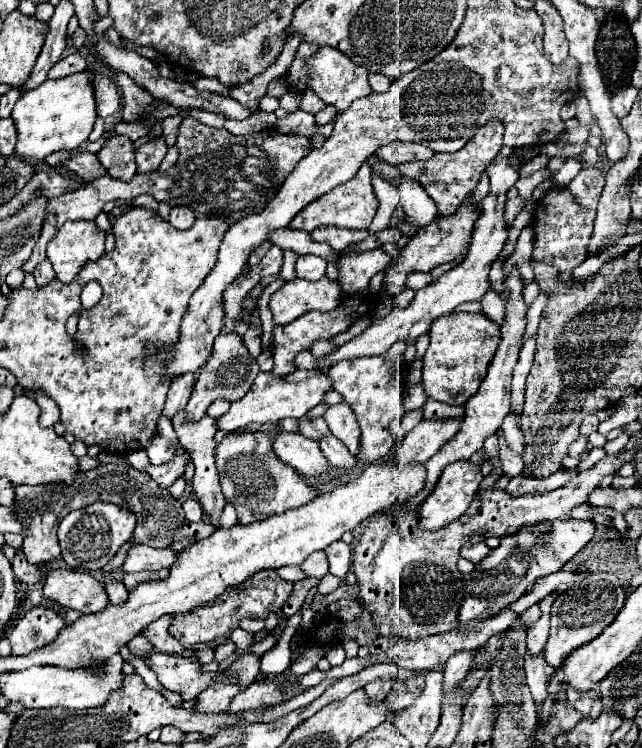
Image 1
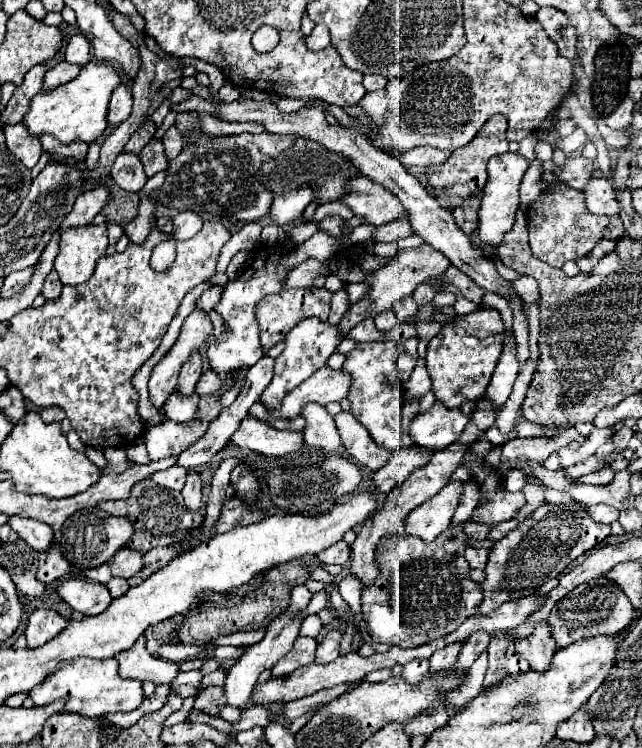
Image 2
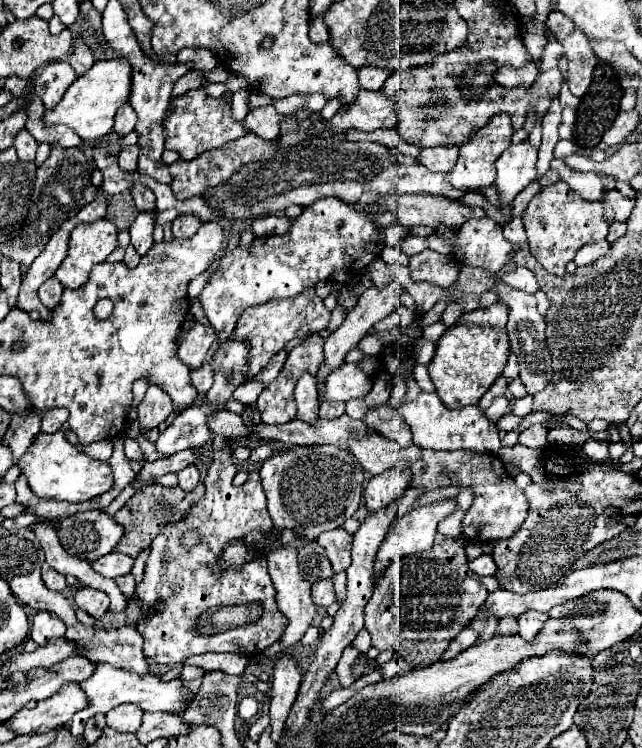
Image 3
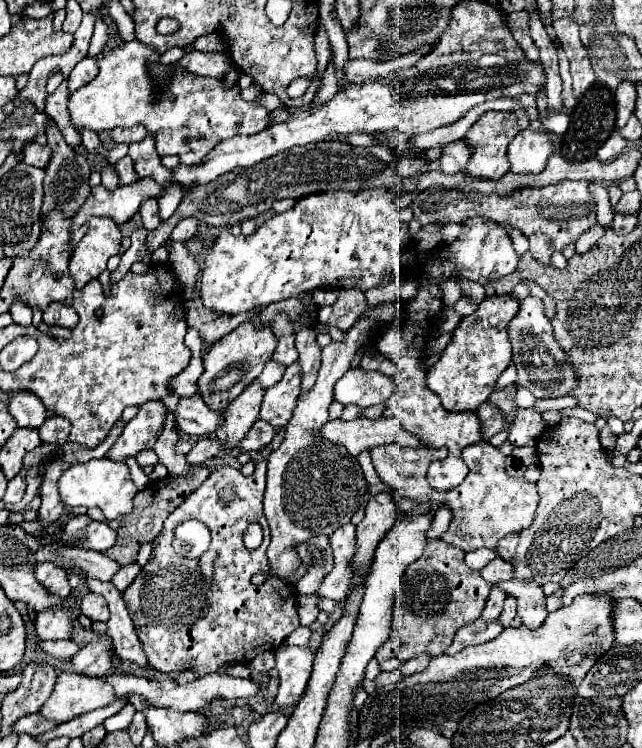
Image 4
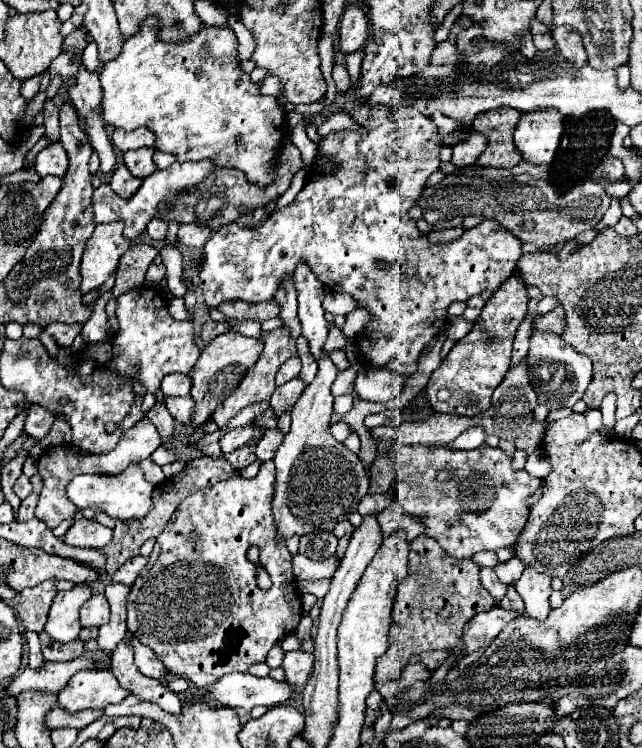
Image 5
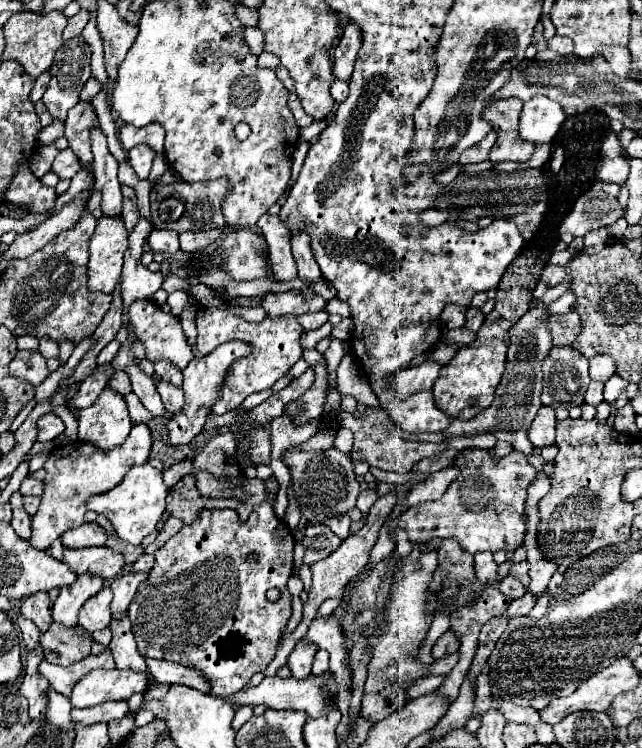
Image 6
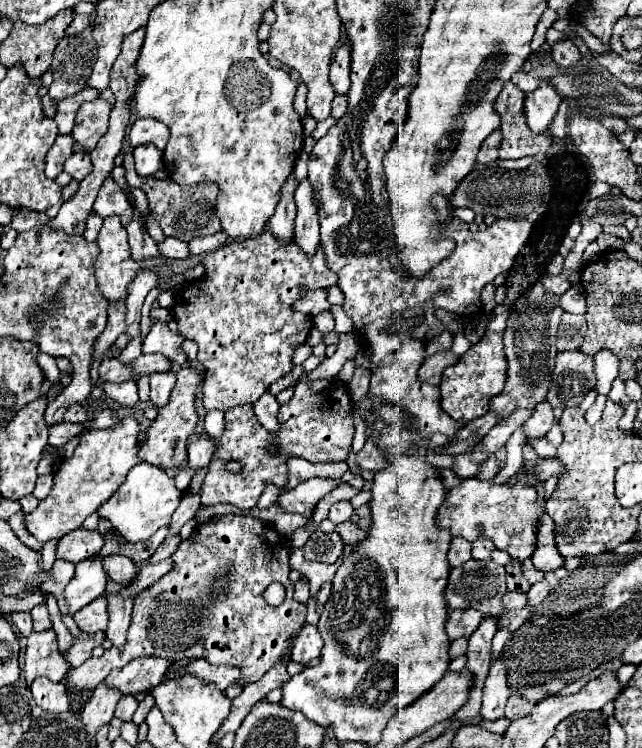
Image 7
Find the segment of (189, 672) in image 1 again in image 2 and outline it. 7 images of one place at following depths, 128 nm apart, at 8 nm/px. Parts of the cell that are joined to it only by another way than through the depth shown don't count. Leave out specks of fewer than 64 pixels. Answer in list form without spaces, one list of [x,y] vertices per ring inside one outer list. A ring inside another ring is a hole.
[[[140,636],[140,640],[136,640],[136,644],[132,644],[132,648],[120,652],[116,656],[116,660],[120,662],[122,676],[150,680],[154,684],[170,684],[176,678],[176,674],[180,672],[178,662],[170,662],[170,660],[148,654],[144,636]]]

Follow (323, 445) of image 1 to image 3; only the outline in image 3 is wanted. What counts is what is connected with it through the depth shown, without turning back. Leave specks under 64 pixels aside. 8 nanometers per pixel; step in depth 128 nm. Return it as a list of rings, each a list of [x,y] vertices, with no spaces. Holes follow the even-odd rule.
[[[304,374],[296,384],[296,406],[298,414],[296,418],[312,424],[318,418],[318,390],[316,390],[316,378],[310,374]]]

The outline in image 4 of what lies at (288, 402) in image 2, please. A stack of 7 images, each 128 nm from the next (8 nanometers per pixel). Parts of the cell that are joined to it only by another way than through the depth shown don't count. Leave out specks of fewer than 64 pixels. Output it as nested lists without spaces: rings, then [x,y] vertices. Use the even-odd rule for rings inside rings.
[[[350,368],[334,390],[334,400],[342,404],[360,404],[362,408],[384,402],[394,390],[392,378],[380,372],[366,372],[362,368]]]

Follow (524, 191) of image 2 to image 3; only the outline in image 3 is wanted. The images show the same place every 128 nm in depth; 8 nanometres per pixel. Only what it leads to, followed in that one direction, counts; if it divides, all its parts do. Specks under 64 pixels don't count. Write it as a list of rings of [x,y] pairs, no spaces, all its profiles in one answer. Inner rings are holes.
[[[558,102],[552,104],[552,108],[546,112],[546,116],[542,118],[542,144],[538,150],[538,166],[536,166],[536,174],[542,176],[550,170],[550,160],[554,158],[554,146],[558,142],[558,126],[560,126],[560,112],[562,108],[556,108]]]

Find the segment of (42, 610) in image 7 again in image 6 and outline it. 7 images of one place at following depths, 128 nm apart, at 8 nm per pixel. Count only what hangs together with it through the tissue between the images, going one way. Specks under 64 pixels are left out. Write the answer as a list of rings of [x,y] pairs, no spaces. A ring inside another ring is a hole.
[[[34,592],[32,596],[24,598],[20,606],[20,616],[32,620],[40,632],[46,632],[52,622],[52,600],[48,592]]]

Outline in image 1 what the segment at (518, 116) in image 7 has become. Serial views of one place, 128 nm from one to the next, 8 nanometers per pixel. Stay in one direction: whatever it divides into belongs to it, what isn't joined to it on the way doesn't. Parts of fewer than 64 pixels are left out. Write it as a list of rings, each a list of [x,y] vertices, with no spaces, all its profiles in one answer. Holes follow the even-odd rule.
[[[498,119],[491,120],[486,126],[482,126],[476,136],[464,146],[460,148],[460,152],[454,154],[434,154],[432,160],[428,162],[408,162],[408,164],[400,164],[400,174],[404,178],[412,178],[418,180],[422,184],[422,188],[426,190],[426,194],[434,200],[440,216],[452,216],[460,204],[464,202],[464,198],[476,188],[480,174],[484,172],[484,168],[496,158],[496,154],[502,148],[502,134],[504,134],[504,126]]]

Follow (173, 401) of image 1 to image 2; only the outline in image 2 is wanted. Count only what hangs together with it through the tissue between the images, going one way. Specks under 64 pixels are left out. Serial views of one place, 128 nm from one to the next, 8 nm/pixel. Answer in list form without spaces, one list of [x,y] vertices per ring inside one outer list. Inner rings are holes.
[[[196,352],[180,370],[180,376],[178,376],[178,384],[176,384],[176,392],[180,396],[192,396],[194,394],[194,386],[198,382],[202,374],[202,356],[200,352]]]

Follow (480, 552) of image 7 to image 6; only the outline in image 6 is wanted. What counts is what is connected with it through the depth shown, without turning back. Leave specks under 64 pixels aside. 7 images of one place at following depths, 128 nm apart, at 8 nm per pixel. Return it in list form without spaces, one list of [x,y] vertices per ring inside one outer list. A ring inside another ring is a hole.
[[[482,552],[474,556],[474,566],[476,566],[476,574],[484,584],[496,586],[498,584],[498,564],[492,560],[490,552]]]

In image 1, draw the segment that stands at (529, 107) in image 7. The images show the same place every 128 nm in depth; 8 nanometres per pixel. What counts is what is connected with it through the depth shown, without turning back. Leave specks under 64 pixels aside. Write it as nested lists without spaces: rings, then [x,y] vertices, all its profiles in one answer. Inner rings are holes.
[[[496,156],[490,162],[490,166],[488,166],[488,176],[490,176],[490,194],[480,204],[482,214],[480,214],[480,220],[476,220],[476,228],[474,228],[472,242],[470,242],[466,258],[458,266],[454,266],[452,270],[444,272],[432,284],[428,284],[426,288],[418,290],[416,296],[414,296],[414,300],[412,300],[412,304],[408,308],[404,308],[404,310],[394,308],[388,316],[372,320],[372,324],[362,334],[354,336],[352,340],[348,340],[346,344],[338,346],[336,350],[324,354],[318,360],[318,366],[314,370],[328,372],[340,360],[354,360],[354,358],[362,358],[362,356],[380,356],[396,340],[416,340],[418,336],[428,334],[432,320],[450,314],[458,304],[470,302],[470,300],[480,300],[484,296],[484,292],[488,290],[488,272],[490,272],[490,266],[498,258],[498,254],[502,252],[504,242],[508,238],[506,222],[504,222],[502,214],[504,214],[504,204],[506,204],[506,192],[516,184],[518,170],[510,166],[508,158]]]

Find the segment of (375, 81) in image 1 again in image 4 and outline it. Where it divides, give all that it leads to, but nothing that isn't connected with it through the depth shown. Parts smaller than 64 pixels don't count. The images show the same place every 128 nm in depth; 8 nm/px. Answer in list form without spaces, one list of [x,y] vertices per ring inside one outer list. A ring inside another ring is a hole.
[[[425,44],[418,52],[402,54],[390,62],[376,62],[376,60],[348,60],[344,66],[344,74],[348,82],[352,84],[364,84],[368,80],[384,80],[384,76],[390,76],[392,72],[398,72],[400,68],[414,66],[420,56],[428,54],[432,50],[433,44]]]

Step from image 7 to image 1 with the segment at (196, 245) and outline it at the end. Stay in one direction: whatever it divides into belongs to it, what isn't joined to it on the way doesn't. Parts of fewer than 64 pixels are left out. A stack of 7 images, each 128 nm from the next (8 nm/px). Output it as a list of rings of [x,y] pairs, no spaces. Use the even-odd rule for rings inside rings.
[[[176,206],[176,208],[170,208],[168,220],[170,220],[170,224],[172,224],[174,228],[186,230],[186,228],[190,228],[190,226],[194,224],[196,216],[194,216],[192,208],[180,208],[180,206]]]

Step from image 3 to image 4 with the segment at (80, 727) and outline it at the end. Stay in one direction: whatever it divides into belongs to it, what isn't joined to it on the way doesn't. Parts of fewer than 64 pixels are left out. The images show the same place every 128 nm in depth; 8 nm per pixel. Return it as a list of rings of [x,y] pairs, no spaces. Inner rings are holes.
[[[114,672],[114,674],[104,676],[104,682],[108,682],[114,688],[116,700],[128,700],[130,694],[138,694],[154,708],[172,708],[178,712],[192,712],[192,710],[200,712],[216,696],[232,700],[232,698],[256,696],[256,692],[258,692],[258,684],[252,678],[232,678],[232,676],[220,676],[220,674],[208,674],[190,684],[178,684],[170,676],[166,680],[150,680],[150,678],[128,674],[128,672]]]

